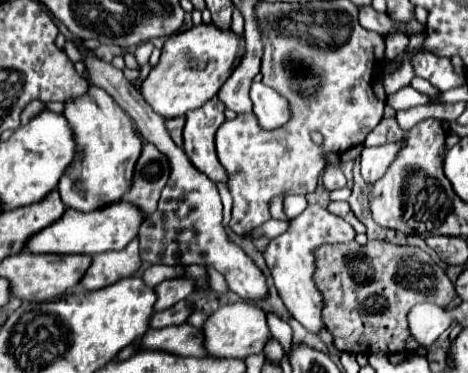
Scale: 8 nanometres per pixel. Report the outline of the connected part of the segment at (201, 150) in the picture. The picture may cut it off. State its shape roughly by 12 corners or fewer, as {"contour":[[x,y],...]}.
{"contour":[[214,98],[186,114],[184,152],[212,182],[226,182],[214,150],[224,110]]}

